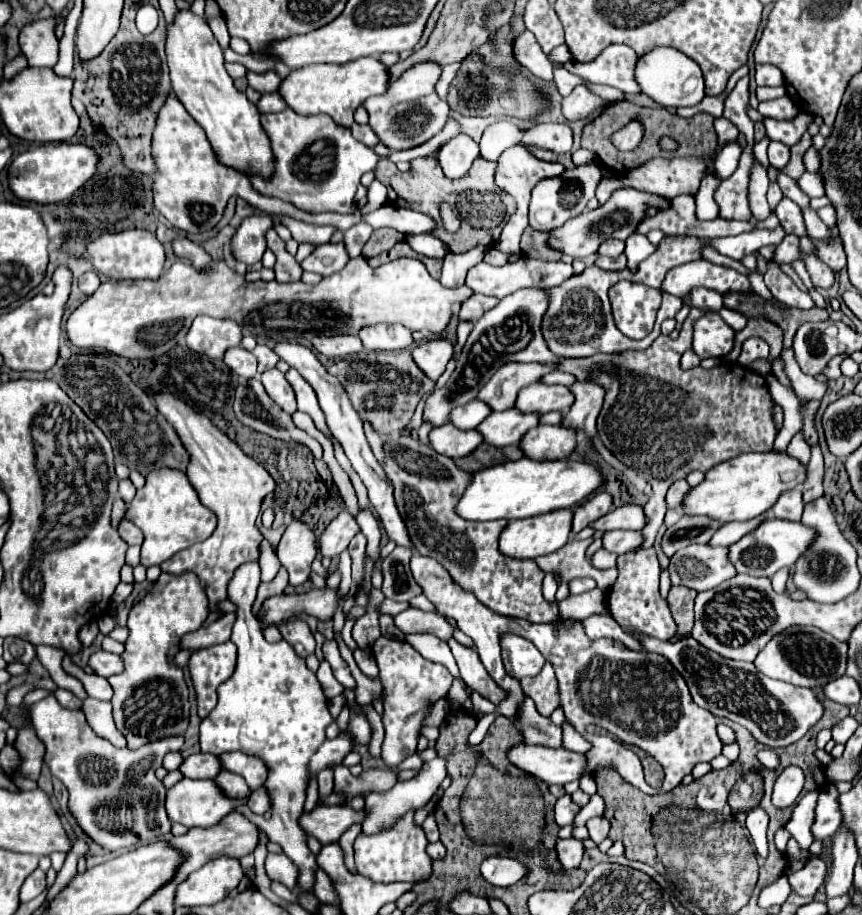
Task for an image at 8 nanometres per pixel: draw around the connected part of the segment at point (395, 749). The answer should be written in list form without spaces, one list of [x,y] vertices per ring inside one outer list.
[[[380,636],[374,646],[372,646],[374,658],[378,662],[380,668],[380,680],[384,686],[384,728],[386,728],[386,738],[382,744],[382,762],[390,768],[394,768],[396,764],[400,764],[404,758],[408,758],[410,754],[416,752],[416,742],[420,736],[420,728],[422,728],[422,718],[426,716],[428,704],[434,700],[440,700],[446,696],[446,692],[450,690],[452,684],[452,674],[448,672],[448,668],[444,668],[442,664],[430,662],[426,658],[422,658],[408,642],[398,642],[398,640],[388,640],[384,636]]]

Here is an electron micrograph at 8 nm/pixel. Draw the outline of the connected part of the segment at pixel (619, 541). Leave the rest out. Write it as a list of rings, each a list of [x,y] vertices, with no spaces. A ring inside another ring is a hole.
[[[612,530],[606,532],[602,546],[614,554],[628,554],[628,552],[636,552],[640,550],[640,546],[644,544],[644,536],[640,532],[632,532],[632,530]]]

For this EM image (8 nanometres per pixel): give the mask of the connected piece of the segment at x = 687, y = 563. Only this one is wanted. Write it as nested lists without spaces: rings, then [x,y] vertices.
[[[690,544],[670,558],[672,584],[684,584],[698,592],[710,590],[736,574],[734,566],[730,566],[726,546]]]

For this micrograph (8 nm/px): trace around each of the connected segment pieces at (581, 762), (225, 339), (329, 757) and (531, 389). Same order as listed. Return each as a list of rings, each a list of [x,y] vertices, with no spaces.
[[[520,744],[508,752],[508,758],[524,772],[536,776],[546,784],[566,784],[580,780],[586,772],[586,754],[578,754],[566,748],[528,746]]]
[[[198,316],[186,336],[190,350],[210,358],[222,358],[228,348],[240,346],[242,328],[230,318]]]
[[[344,708],[342,714],[338,716],[336,720],[338,724],[338,736],[332,738],[332,740],[324,740],[324,744],[316,750],[314,758],[310,758],[310,768],[308,768],[308,774],[310,778],[318,776],[320,770],[324,768],[336,768],[338,764],[342,764],[342,760],[354,750],[354,736],[350,734],[348,730],[348,724],[350,724],[350,712]]]
[[[532,384],[520,390],[516,408],[522,412],[552,412],[552,410],[568,410],[574,404],[574,394],[568,386],[560,384]]]

